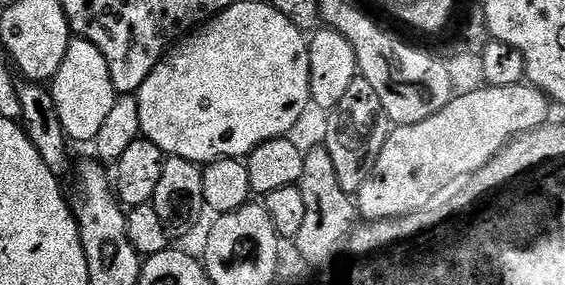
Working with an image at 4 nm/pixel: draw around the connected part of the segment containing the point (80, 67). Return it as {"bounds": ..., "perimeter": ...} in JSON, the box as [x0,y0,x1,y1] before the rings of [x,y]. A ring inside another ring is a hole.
{"bounds":[50,40,118,142],"perimeter":[[[69,40],[66,59],[62,67],[58,67],[58,75],[52,78],[50,88],[58,107],[58,119],[62,119],[64,134],[73,142],[95,142],[98,130],[102,128],[102,122],[113,109],[118,96],[102,51],[98,51],[98,47],[89,41]]]}

